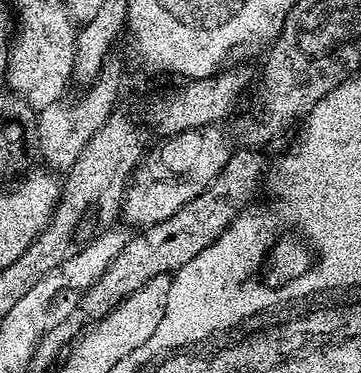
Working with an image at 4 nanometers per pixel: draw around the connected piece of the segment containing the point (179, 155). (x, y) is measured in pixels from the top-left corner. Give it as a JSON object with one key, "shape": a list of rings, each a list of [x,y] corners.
{"shape":[[[220,124],[204,125],[202,129],[188,129],[166,136],[142,156],[125,188],[125,201],[121,204],[126,226],[148,227],[163,223],[163,219],[171,219],[179,207],[191,203],[195,195],[203,195],[203,191],[207,191],[231,156],[229,141],[221,128]]]}

